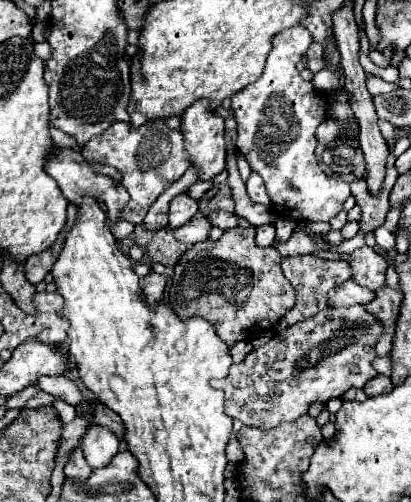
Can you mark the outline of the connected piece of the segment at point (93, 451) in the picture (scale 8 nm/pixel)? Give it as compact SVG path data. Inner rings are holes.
M89 423L81 437L79 447L85 453L89 467L97 469L97 467L105 467L113 459L113 455L119 451L119 439L109 427Z

